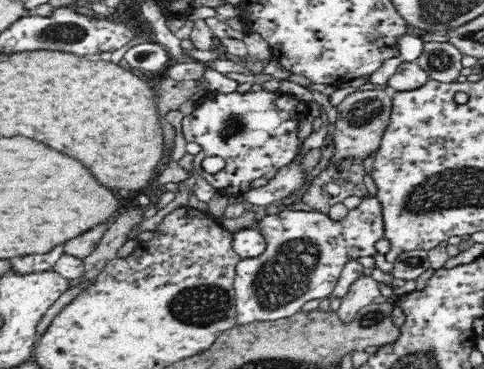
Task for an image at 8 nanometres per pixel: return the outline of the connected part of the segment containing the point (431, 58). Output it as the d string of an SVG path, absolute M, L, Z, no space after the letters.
M448 41L446 42L425 42L422 46L422 54L416 58L416 61L428 74L430 79L437 80L442 83L450 83L455 82L456 78L460 74L460 70L462 70L462 64L460 60L462 60L463 54L458 50L458 48L452 46Z

